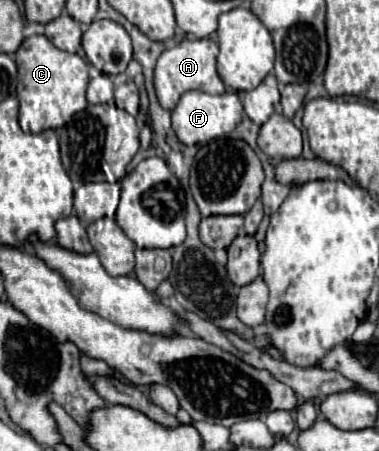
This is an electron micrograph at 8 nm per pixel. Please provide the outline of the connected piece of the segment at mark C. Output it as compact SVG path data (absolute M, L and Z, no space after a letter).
M30 36L16 52L18 64L18 120L24 132L38 134L48 128L60 128L76 112L86 108L88 64L78 56L58 50L46 36Z

